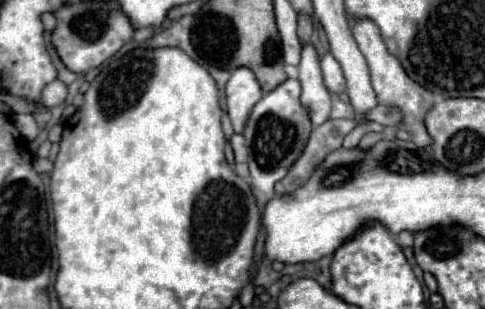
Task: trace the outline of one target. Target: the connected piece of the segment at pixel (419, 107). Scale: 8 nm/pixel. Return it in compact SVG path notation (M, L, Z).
M358 19L358 21L354 23L354 27L352 27L352 35L354 35L354 39L356 39L356 43L358 43L362 55L364 55L366 61L368 61L372 87L374 87L374 91L376 91L376 95L378 95L378 101L384 103L384 105L396 105L396 107L400 107L402 113L404 113L402 121L406 123L406 129L412 133L414 143L416 143L418 147L428 147L428 145L430 145L430 137L428 137L428 133L426 133L426 129L424 129L424 115L426 115L426 111L434 105L432 93L426 91L426 87L414 83L414 81L406 75L406 71L404 71L400 59L394 57L394 55L390 55L390 51L386 51L386 45L384 45L384 41L382 41L380 29L378 29L378 25L376 25L372 19Z

